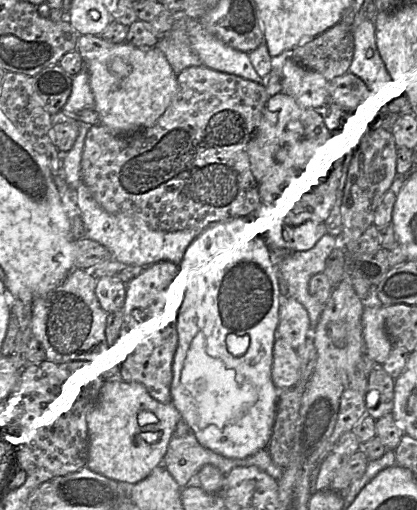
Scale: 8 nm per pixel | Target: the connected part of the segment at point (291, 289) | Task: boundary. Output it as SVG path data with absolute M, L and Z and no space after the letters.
M325 233L315 245L305 251L293 251L277 261L276 268L287 285L288 296L297 300L307 311L310 333L313 332L323 305L308 292L308 282L312 275L321 273L329 253L339 245L339 237Z

